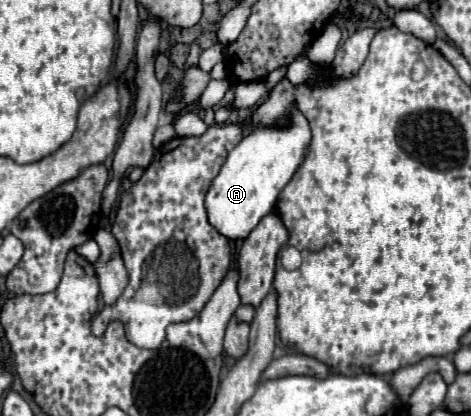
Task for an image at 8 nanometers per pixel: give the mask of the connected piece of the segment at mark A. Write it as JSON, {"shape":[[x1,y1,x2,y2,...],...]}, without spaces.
{"shape":[[292,108,288,126,260,126,244,136,242,142,228,154,222,170,208,190,206,208,212,226,220,228,220,232,224,232,230,240,246,238,252,228,256,228,256,224,274,210,278,194,304,162,310,140,312,134,308,120,296,108]]}

